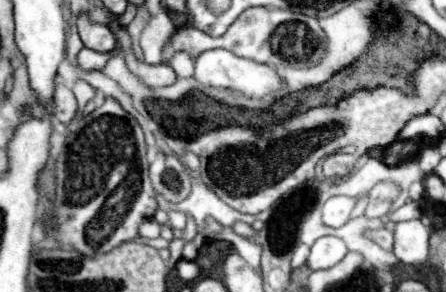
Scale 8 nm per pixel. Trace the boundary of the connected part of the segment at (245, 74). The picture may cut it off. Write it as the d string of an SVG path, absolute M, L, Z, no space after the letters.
M208 50L208 52L200 54L198 60L196 60L194 76L202 84L206 84L206 86L234 88L234 90L240 90L242 94L252 96L252 98L262 98L268 92L272 92L272 90L282 86L282 80L278 78L278 74L270 66L252 62L252 60L246 60L246 58L240 58L240 56L236 56L236 54L228 52L228 50Z

